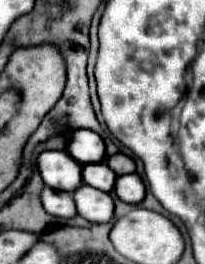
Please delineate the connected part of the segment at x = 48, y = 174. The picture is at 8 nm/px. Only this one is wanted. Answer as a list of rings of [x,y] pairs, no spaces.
[[[42,152],[38,170],[46,186],[62,192],[76,192],[82,186],[82,166],[66,152]]]

